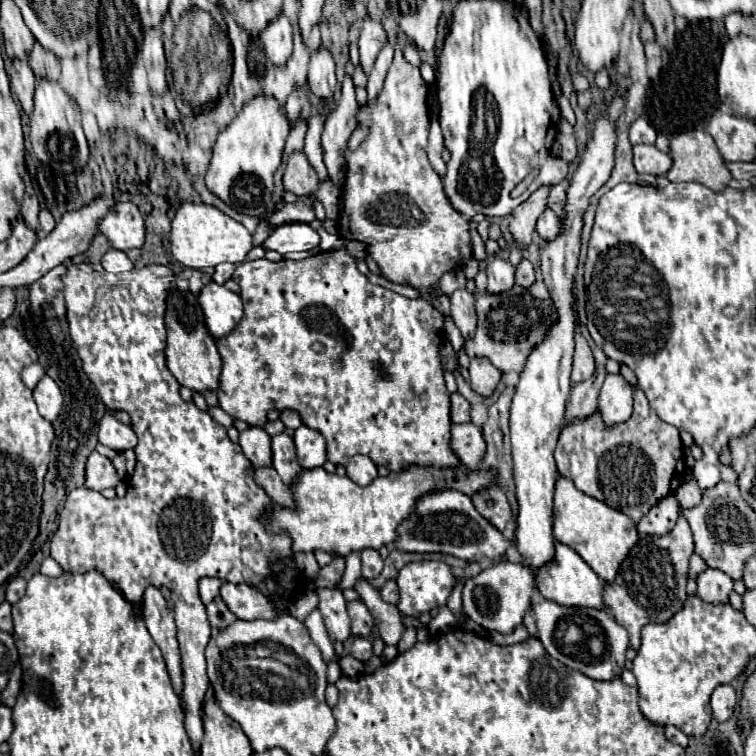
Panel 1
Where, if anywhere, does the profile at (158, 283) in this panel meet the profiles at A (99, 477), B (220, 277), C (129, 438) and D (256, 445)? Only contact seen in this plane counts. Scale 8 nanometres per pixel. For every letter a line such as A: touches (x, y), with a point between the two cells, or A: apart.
A: touches (91, 489)
B: apart
C: touches (135, 435)
D: touches (245, 456)

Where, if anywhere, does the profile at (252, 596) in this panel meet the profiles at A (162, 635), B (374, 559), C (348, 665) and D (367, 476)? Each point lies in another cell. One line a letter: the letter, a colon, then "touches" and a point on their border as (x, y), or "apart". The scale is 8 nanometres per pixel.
A: apart
B: apart
C: apart
D: apart

